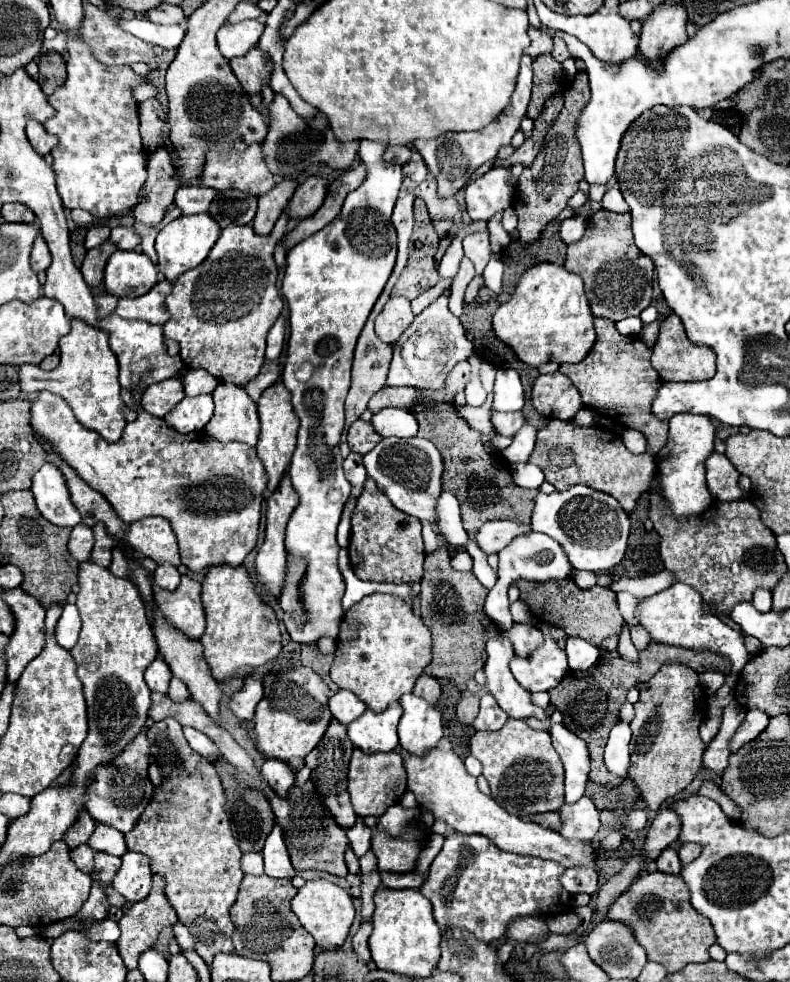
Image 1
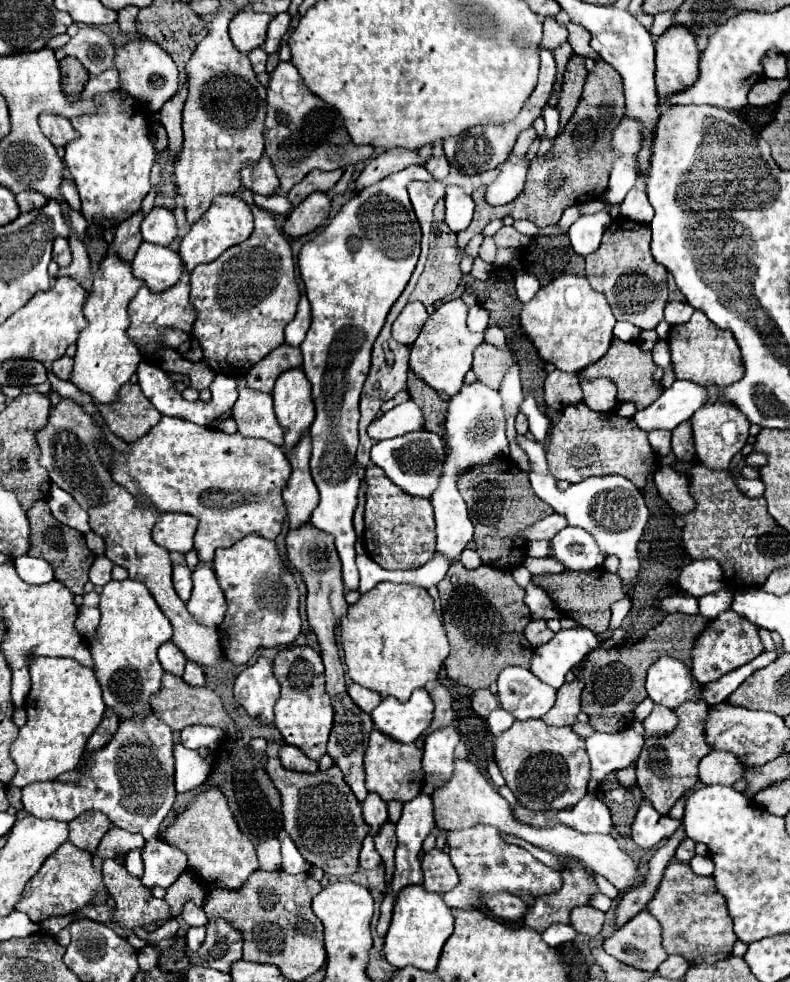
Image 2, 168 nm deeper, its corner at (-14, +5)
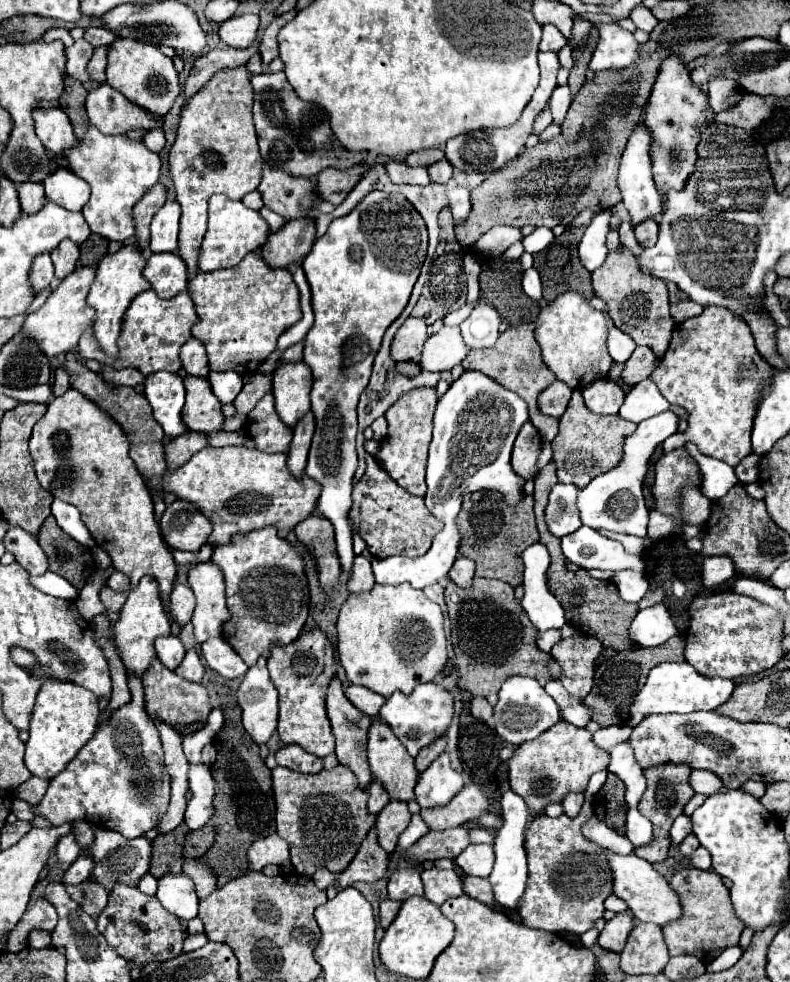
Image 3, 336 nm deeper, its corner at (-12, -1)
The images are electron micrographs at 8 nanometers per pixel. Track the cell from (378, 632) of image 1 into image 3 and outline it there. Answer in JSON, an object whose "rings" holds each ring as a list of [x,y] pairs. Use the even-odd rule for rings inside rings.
{"rings":[[[375,584],[369,592],[351,594],[341,606],[337,620],[337,650],[339,662],[347,672],[351,684],[365,686],[385,698],[389,698],[395,690],[403,694],[411,694],[417,684],[431,682],[447,662],[445,650],[445,630],[443,630],[443,612],[439,604],[431,602],[423,590],[415,590],[409,584],[399,586],[383,586]]]}

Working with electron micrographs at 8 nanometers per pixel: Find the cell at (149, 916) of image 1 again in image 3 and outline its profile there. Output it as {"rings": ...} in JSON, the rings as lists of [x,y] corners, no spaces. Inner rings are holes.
{"rings":[[[185,858],[185,862],[183,862],[183,872],[193,878],[197,896],[199,896],[201,900],[207,898],[207,896],[215,890],[217,876],[215,876],[215,872],[213,872],[211,866],[201,864],[201,862],[195,860],[195,858]]]}

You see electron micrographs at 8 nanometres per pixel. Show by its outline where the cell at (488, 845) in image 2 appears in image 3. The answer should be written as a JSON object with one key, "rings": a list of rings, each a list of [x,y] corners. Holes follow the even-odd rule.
{"rings":[[[461,826],[441,832],[427,832],[419,842],[413,844],[413,850],[409,850],[409,858],[413,858],[413,866],[417,866],[419,860],[437,860],[437,858],[455,860],[467,846],[469,836],[467,830]]]}

